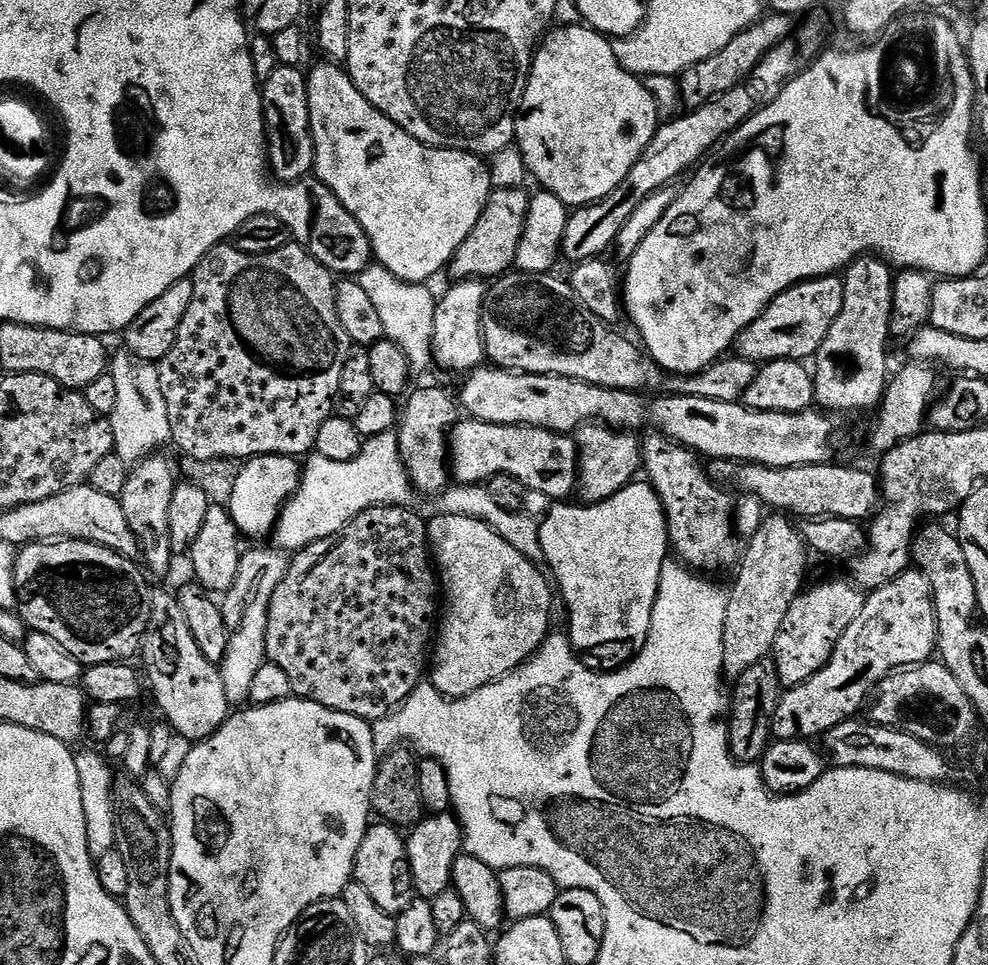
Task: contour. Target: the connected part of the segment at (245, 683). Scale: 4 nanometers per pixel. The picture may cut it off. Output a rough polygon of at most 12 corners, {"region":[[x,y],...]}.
{"region":[[240,557],[222,607],[230,642],[222,686],[242,702],[266,662],[270,598],[290,560]]}

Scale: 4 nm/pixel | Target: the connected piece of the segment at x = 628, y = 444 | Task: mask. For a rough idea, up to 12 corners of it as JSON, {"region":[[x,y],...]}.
{"region":[[606,424],[574,433],[578,496],[597,504],[642,472],[642,444]]}

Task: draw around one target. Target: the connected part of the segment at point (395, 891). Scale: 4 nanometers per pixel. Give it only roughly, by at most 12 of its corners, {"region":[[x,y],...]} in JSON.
{"region":[[387,822],[368,827],[354,880],[395,917],[417,899],[408,846]]}

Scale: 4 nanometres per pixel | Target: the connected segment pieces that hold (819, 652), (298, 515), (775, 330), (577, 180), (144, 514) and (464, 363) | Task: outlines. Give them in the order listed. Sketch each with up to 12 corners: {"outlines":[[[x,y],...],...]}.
{"outlines":[[[851,579],[801,591],[774,663],[785,689],[828,662],[862,614]],[[395,431],[358,458],[312,454],[280,512],[295,554],[366,510],[408,506],[414,489]],[[839,275],[787,288],[734,345],[757,366],[807,361],[846,298]],[[580,22],[533,55],[514,144],[572,210],[662,123],[613,41]],[[148,456],[118,498],[153,577],[174,559],[171,462]],[[451,285],[436,301],[432,359],[467,374],[485,363],[489,289]]]}

